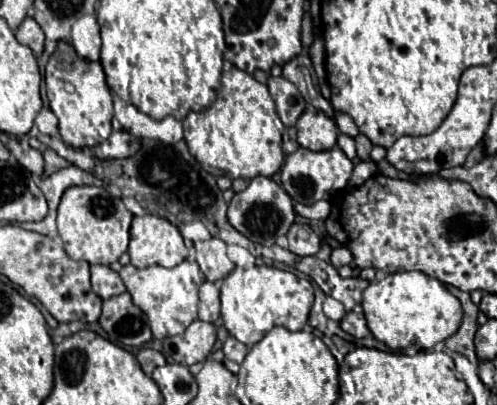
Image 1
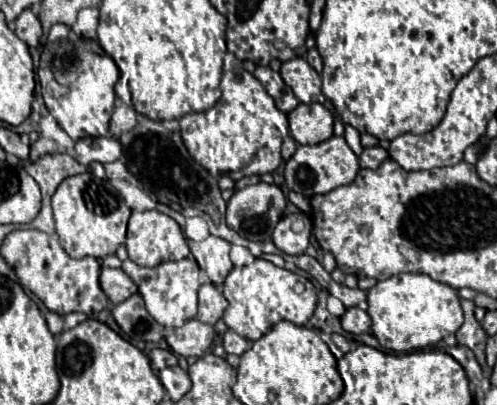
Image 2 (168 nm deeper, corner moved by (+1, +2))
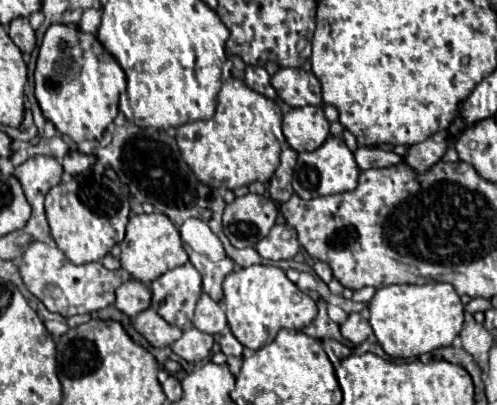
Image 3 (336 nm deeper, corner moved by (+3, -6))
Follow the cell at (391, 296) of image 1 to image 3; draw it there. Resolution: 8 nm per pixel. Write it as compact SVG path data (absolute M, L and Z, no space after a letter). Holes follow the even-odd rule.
M446 282L430 284L392 284L376 290L368 304L370 326L382 350L390 358L416 358L442 346L450 346L460 334L464 322L464 306L460 296Z

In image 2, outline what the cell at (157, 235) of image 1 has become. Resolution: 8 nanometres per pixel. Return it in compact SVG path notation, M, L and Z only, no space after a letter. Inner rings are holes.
M146 210L146 212L132 212L127 224L125 247L128 258L140 266L158 266L162 262L182 260L190 254L186 238L170 216L158 212L158 210Z

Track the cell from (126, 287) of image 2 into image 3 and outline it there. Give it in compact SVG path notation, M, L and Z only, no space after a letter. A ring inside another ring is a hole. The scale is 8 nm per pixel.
M128 280L124 284L120 284L120 288L116 288L116 302L114 306L124 312L126 316L134 318L136 314L140 314L142 310L146 310L150 306L150 290L148 286L144 286L138 280Z

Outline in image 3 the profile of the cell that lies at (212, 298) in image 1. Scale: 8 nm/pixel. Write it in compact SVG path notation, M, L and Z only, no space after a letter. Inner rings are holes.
M202 294L198 304L196 304L196 316L192 320L192 324L206 332L206 334L218 334L226 330L226 316L224 316L224 308L220 302L214 302L208 294Z

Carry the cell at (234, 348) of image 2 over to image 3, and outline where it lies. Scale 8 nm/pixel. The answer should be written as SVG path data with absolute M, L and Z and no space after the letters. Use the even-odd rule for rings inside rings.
M224 330L222 340L220 340L220 346L222 346L222 352L226 356L242 356L242 350L244 350L244 346L232 336L230 330Z

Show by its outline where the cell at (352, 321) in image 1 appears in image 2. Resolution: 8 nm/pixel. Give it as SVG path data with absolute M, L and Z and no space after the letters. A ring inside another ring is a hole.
M348 308L340 320L342 320L342 328L350 334L364 334L370 330L372 324L370 316L362 308Z

